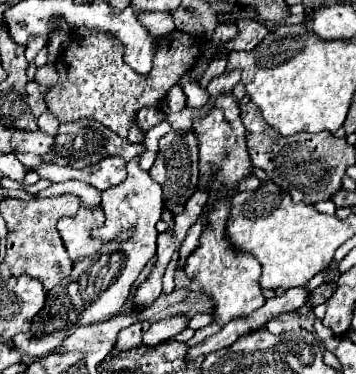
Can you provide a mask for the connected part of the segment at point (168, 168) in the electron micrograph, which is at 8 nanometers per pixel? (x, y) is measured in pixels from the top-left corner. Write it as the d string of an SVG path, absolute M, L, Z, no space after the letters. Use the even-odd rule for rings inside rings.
M170 129L160 139L158 157L150 169L150 177L162 187L164 197L174 205L184 205L198 185L198 141L192 131Z

